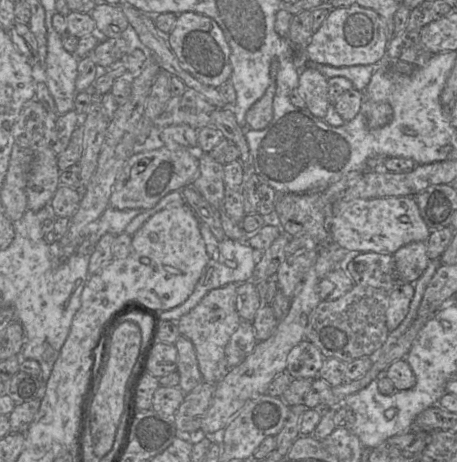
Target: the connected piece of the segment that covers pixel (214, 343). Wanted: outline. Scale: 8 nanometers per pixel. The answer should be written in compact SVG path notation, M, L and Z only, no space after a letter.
M229 283L209 291L201 301L178 321L180 335L194 345L203 381L217 384L230 370L225 347L242 320L236 310L237 284Z

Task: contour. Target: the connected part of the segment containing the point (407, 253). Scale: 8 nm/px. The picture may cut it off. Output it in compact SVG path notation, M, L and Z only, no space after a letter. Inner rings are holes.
M411 242L399 248L393 258L400 282L414 284L427 268L430 259L427 256L426 242Z

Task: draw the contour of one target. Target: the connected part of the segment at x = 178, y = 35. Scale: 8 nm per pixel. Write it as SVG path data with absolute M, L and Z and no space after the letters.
M195 12L178 14L167 41L180 66L200 82L218 88L230 79L230 47L222 29L212 18Z

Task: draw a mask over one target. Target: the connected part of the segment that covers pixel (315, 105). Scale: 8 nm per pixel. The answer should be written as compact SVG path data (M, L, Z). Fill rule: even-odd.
M307 66L300 71L297 89L306 103L306 108L315 117L323 119L330 104L328 79L314 67Z

